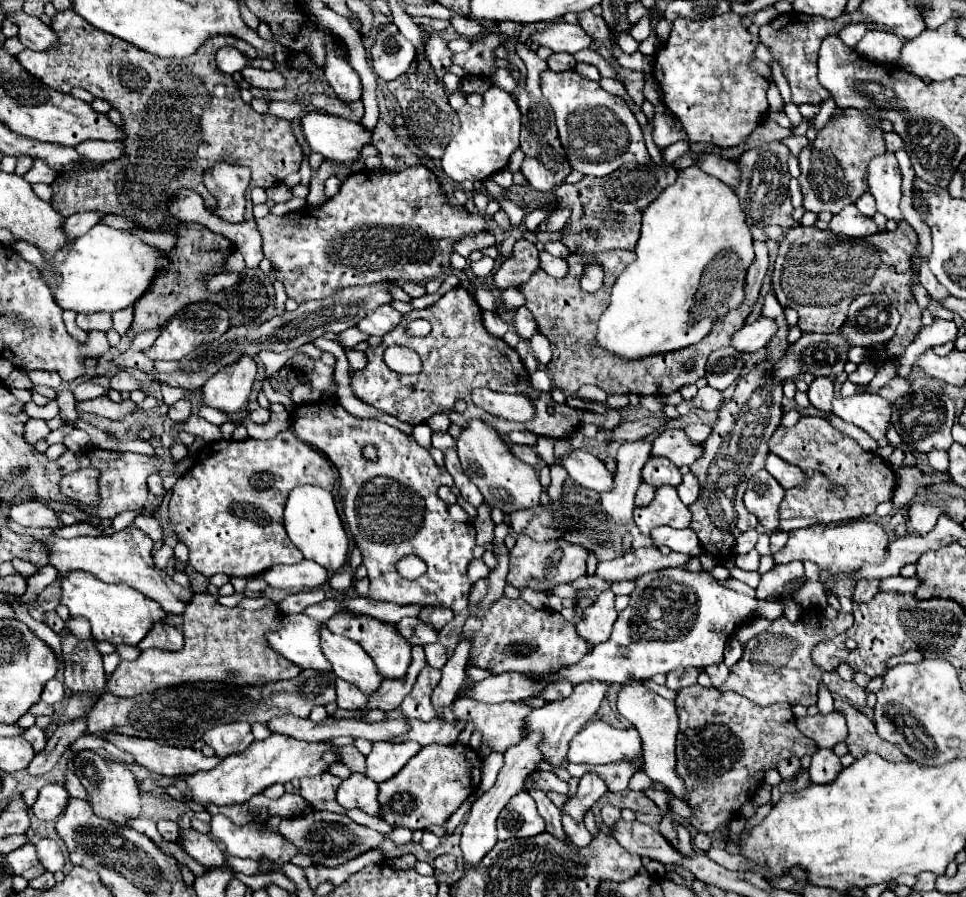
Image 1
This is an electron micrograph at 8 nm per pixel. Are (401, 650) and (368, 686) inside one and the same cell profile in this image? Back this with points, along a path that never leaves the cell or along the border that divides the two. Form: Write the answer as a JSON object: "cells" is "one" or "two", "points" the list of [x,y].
{"cells":"two","points":[[343,634],[345,637],[356,641],[367,652],[372,662],[375,662],[376,670],[378,670],[384,680]]}

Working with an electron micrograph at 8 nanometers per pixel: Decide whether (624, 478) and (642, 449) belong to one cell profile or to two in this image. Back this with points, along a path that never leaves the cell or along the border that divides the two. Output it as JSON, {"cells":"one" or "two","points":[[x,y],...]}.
{"cells":"one","points":[[627,464]]}

